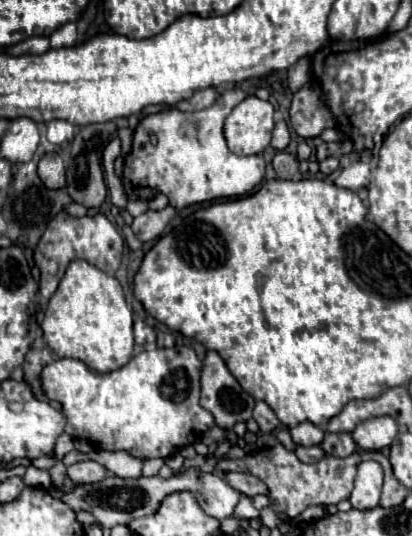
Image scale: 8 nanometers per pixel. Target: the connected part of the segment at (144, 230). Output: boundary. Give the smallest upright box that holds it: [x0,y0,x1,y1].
[131,206,175,242]

